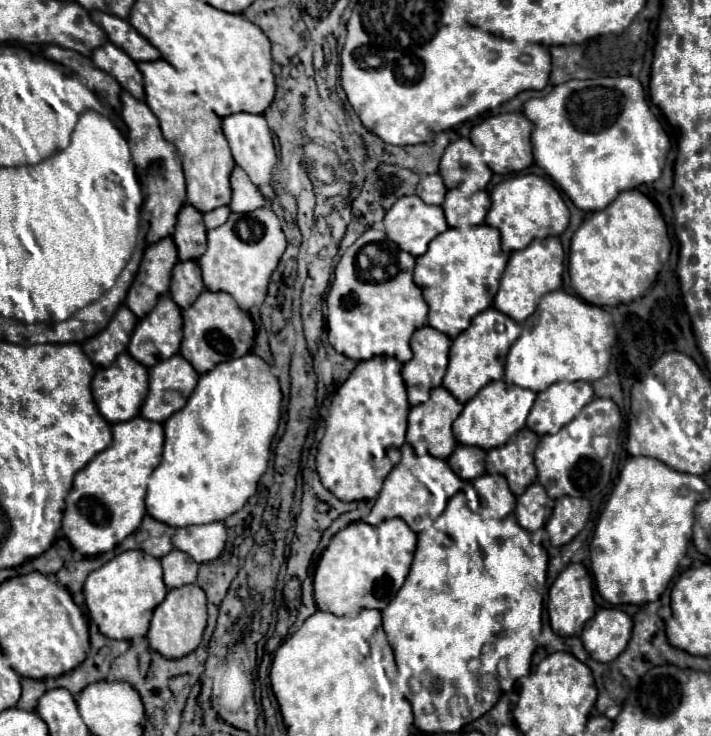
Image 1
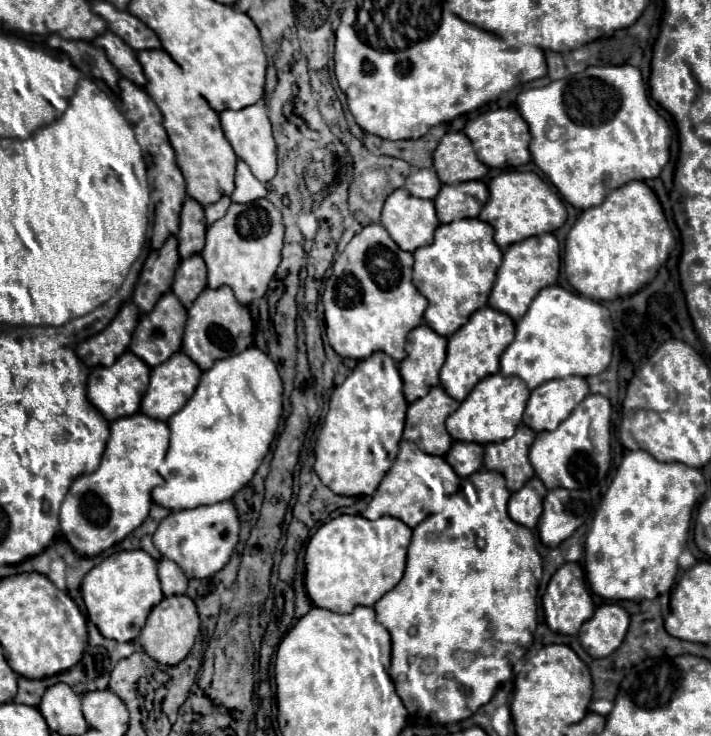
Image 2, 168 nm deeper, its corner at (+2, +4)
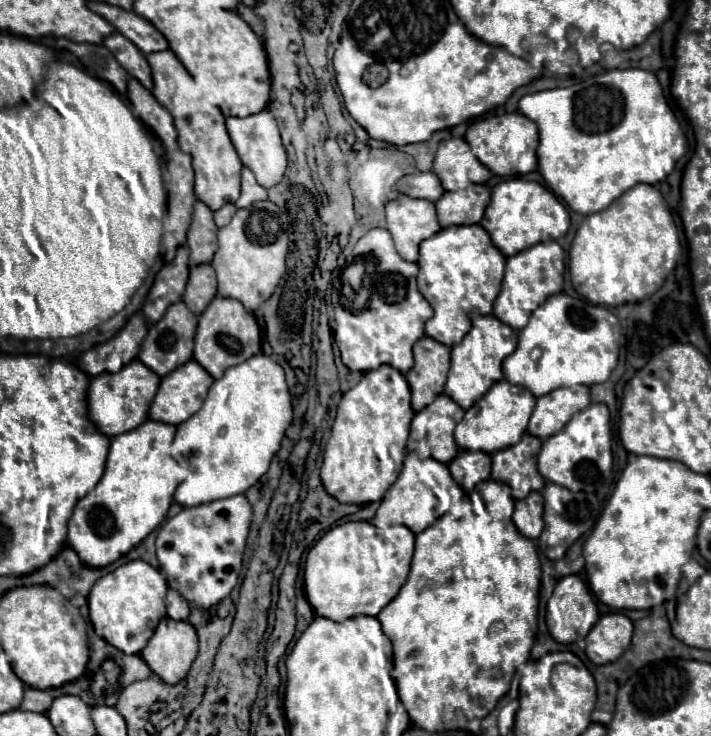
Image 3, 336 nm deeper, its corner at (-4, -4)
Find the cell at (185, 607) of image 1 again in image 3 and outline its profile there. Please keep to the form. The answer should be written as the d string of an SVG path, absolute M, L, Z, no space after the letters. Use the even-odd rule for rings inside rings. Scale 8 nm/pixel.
M163 618L163 622L159 622L153 638L141 650L141 658L165 684L177 684L183 680L195 656L195 628L189 622L173 622L171 618Z

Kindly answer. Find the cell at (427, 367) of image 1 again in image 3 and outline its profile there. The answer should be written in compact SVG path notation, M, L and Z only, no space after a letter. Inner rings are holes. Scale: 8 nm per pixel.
M423 336L419 338L419 342L415 342L413 354L415 364L405 374L405 378L411 388L411 406L415 412L419 412L429 406L439 394L443 394L451 350L441 342Z

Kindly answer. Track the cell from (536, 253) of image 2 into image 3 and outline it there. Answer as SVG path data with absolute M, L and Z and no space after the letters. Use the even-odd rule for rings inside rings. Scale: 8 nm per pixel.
M553 240L535 244L515 256L509 256L503 286L493 304L493 316L497 316L503 324L511 326L513 330L521 330L527 324L531 312L539 304L543 304L549 296L559 294L563 290L563 272L565 272L565 252Z

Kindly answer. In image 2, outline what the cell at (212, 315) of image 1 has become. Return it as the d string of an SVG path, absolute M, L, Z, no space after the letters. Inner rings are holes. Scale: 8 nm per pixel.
M221 286L217 290L205 288L193 306L187 310L187 326L183 336L183 352L201 368L209 370L215 360L229 358L233 354L243 352L253 344L253 322L249 310L239 304L229 286Z

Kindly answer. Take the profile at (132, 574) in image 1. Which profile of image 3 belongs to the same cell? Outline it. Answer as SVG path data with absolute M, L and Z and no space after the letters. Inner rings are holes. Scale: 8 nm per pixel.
M143 560L127 562L115 572L99 578L89 594L89 618L95 634L125 654L139 654L153 636L161 618L165 618L167 580L161 572Z

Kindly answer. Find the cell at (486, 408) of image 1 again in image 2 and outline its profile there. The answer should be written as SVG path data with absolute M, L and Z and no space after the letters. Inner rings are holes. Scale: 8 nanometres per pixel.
M493 374L489 378L483 378L461 402L461 406L447 418L447 430L453 440L461 442L477 442L477 444L489 444L489 442L501 442L515 434L525 404L529 400L529 388L521 378L517 376L501 376Z

